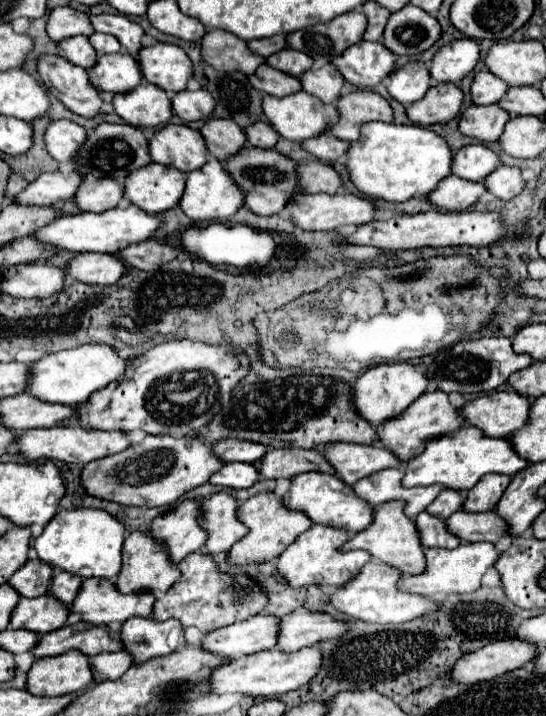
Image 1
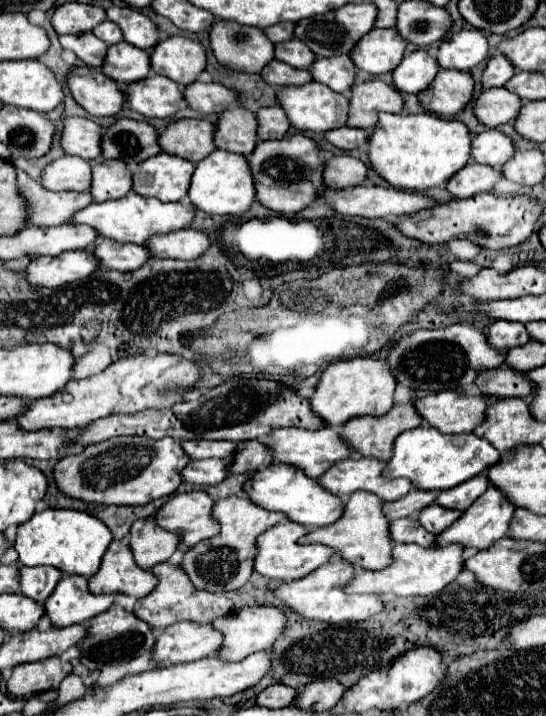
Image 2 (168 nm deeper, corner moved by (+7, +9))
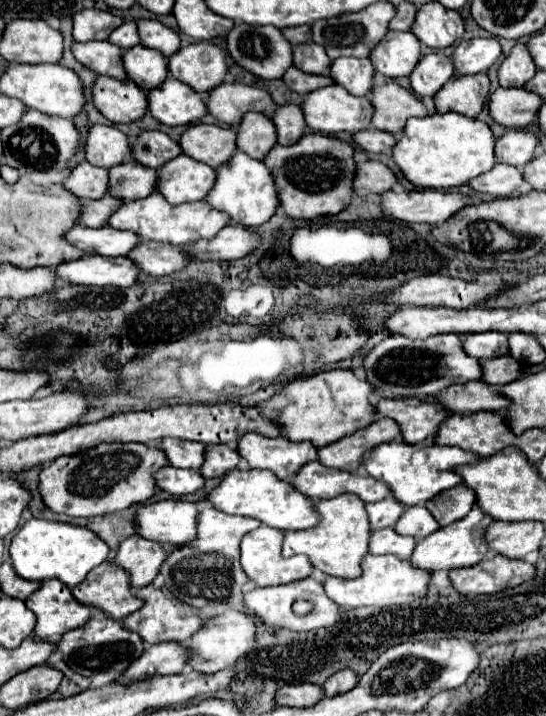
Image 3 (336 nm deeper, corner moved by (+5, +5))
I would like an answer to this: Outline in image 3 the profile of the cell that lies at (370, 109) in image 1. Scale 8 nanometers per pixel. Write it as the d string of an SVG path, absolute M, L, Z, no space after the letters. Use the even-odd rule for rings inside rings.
M395 81L373 87L371 101L375 107L375 115L371 119L373 127L381 131L389 131L389 133L403 131L405 121L409 117L429 115L425 103Z

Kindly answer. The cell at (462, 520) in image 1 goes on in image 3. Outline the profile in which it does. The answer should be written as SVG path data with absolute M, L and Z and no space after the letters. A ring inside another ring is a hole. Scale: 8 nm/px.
M409 507L403 511L401 519L393 525L393 529L397 531L397 535L405 535L421 541L429 533L437 531L439 525L425 507Z

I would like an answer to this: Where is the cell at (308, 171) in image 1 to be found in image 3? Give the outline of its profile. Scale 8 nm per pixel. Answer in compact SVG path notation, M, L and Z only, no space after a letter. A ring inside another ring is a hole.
M365 161L357 165L357 177L355 177L353 189L359 197L365 197L369 193L385 193L393 189L395 183L397 183L397 177L387 165L379 161Z

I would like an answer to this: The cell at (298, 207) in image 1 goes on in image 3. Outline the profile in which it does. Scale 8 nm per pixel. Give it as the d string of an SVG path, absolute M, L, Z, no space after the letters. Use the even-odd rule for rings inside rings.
M433 189L421 191L387 191L383 193L383 211L393 219L407 223L445 223L461 207L471 205L471 195L463 193L443 193Z

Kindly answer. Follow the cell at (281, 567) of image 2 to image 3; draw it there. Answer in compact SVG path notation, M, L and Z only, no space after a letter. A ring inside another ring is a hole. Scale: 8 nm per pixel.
M265 525L249 531L243 537L243 541L241 541L241 567L243 567L245 575L257 587L273 587L273 585L293 583L293 581L309 577L309 573L313 571L313 565L305 555L283 559L281 557L281 543L283 543L283 533L273 527L265 527Z

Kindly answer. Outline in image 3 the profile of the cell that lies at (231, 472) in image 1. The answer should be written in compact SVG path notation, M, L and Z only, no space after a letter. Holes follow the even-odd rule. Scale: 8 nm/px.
M167 465L155 473L155 485L169 495L187 495L201 489L205 479L197 469L177 469Z

